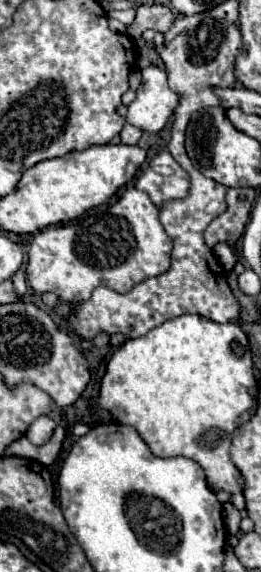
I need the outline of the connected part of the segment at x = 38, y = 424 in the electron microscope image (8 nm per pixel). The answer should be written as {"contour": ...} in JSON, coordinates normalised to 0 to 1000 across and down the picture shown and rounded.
{"contour":[[[161,726],[115,741],[107,752],[100,752],[100,766],[130,780],[161,780],[195,766],[207,748],[215,748],[215,738],[199,731],[184,731],[180,726]]]}

